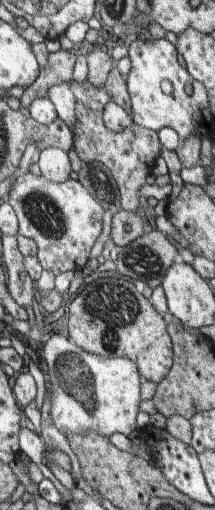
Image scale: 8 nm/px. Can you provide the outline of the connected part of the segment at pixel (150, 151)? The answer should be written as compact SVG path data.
M116 68L110 70L107 80L101 86L95 86L90 80L77 82L72 79L69 88L73 91L76 107L73 132L73 149L85 162L102 162L106 164L120 194L120 206L124 210L135 211L139 206L140 187L146 184L146 177L152 174L156 158L160 156L161 144L158 132L151 129L136 127L134 135L119 135L121 128L109 121L108 115L115 105L126 118L131 117L130 96L126 77Z

